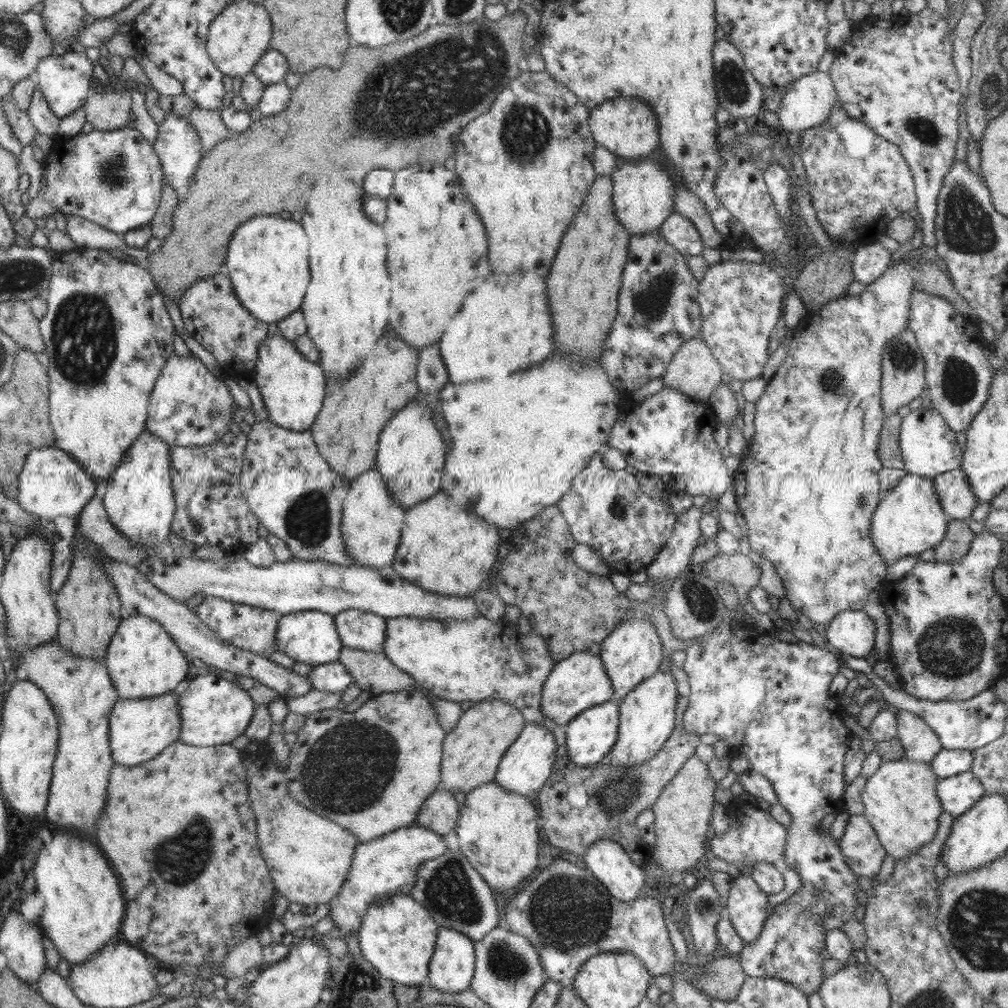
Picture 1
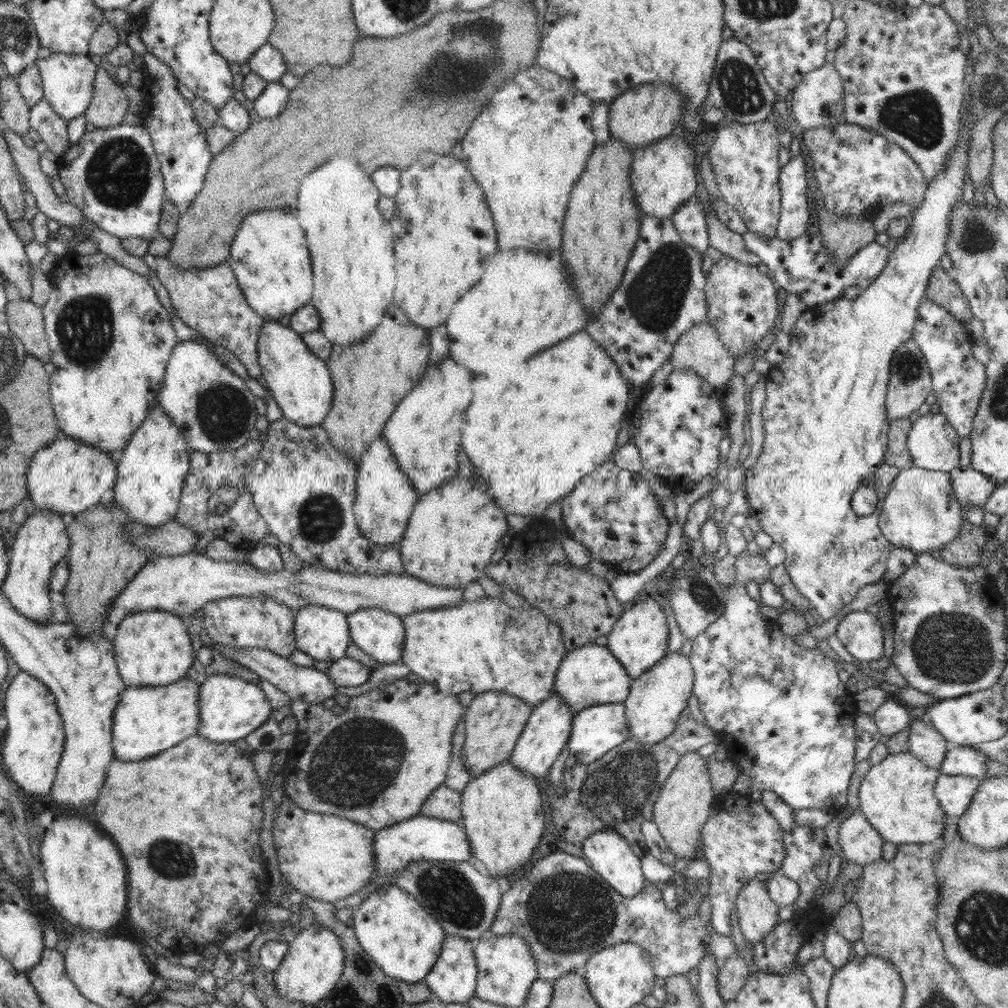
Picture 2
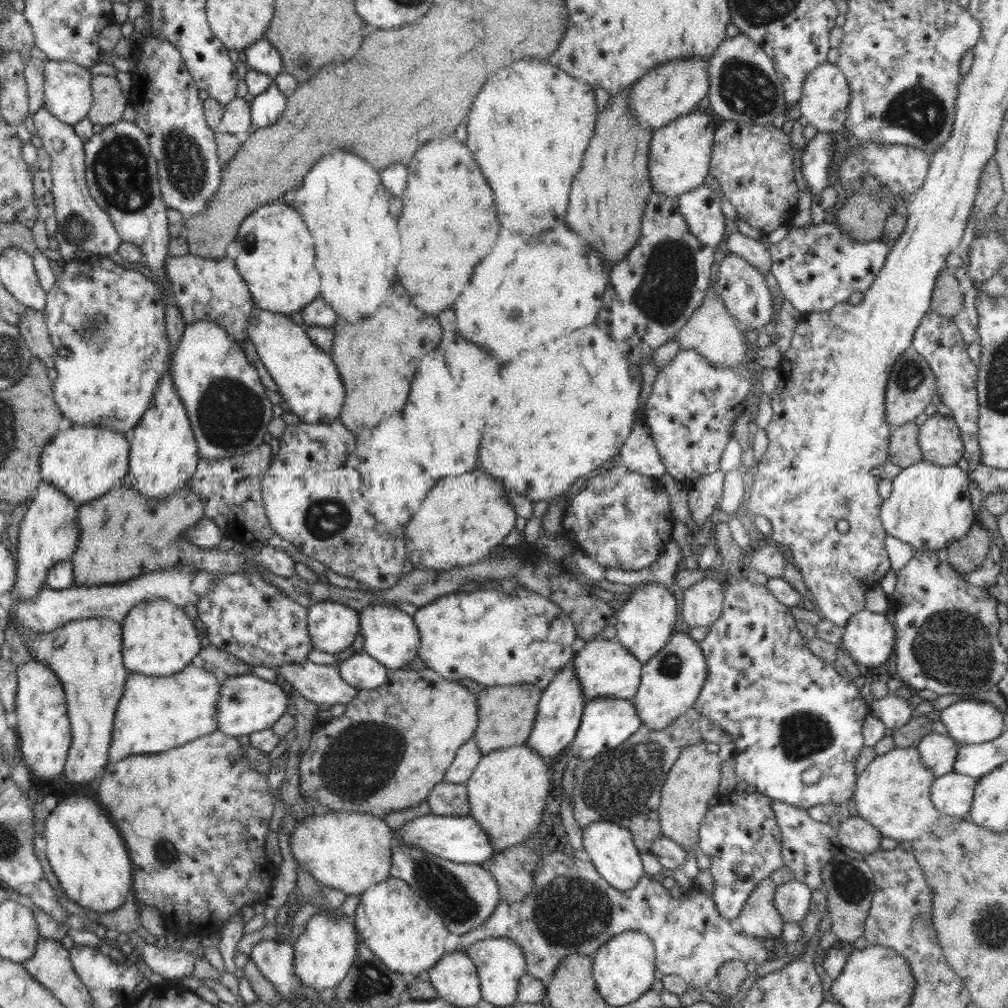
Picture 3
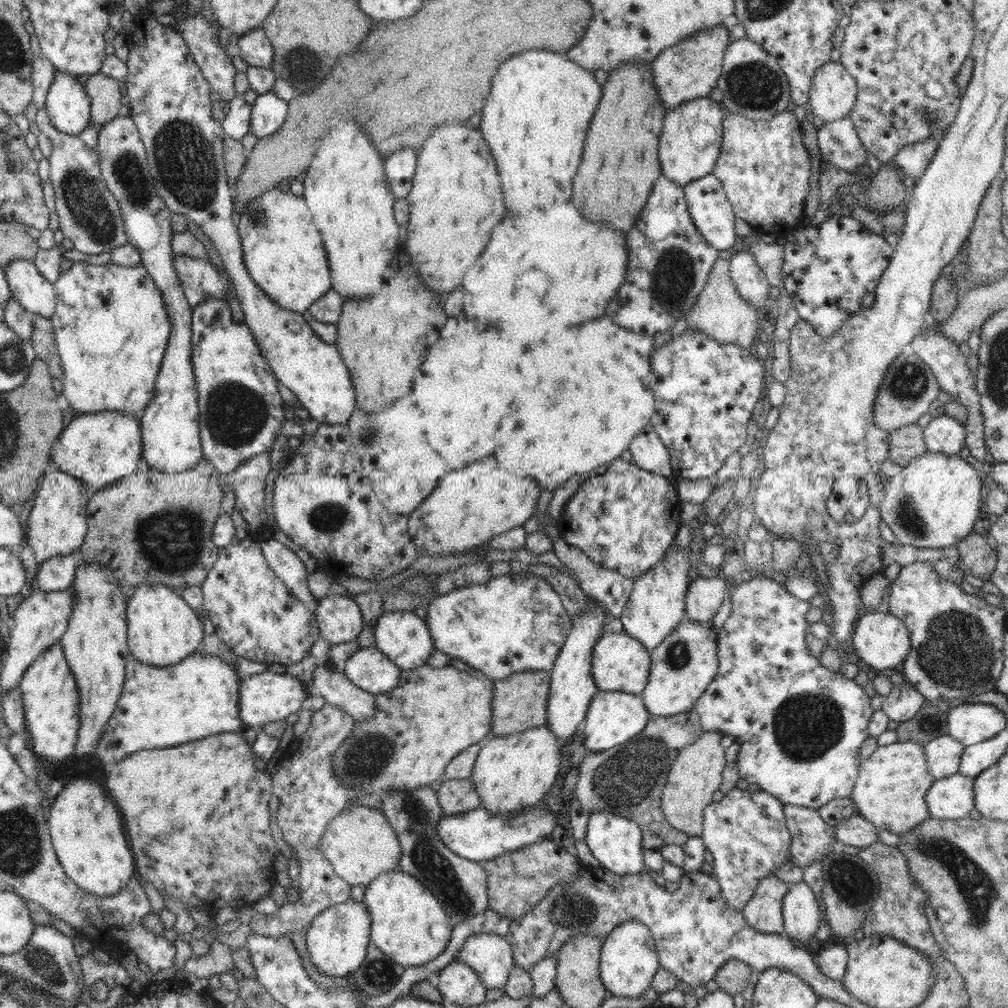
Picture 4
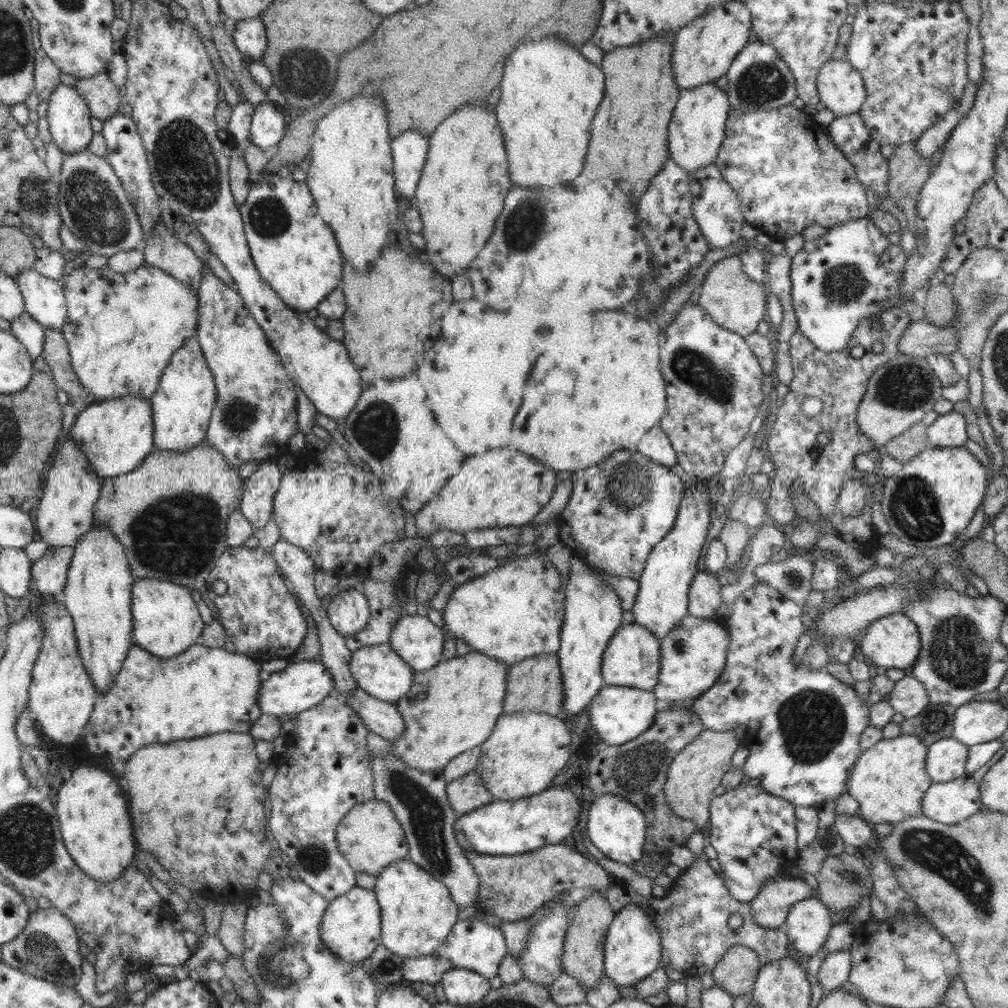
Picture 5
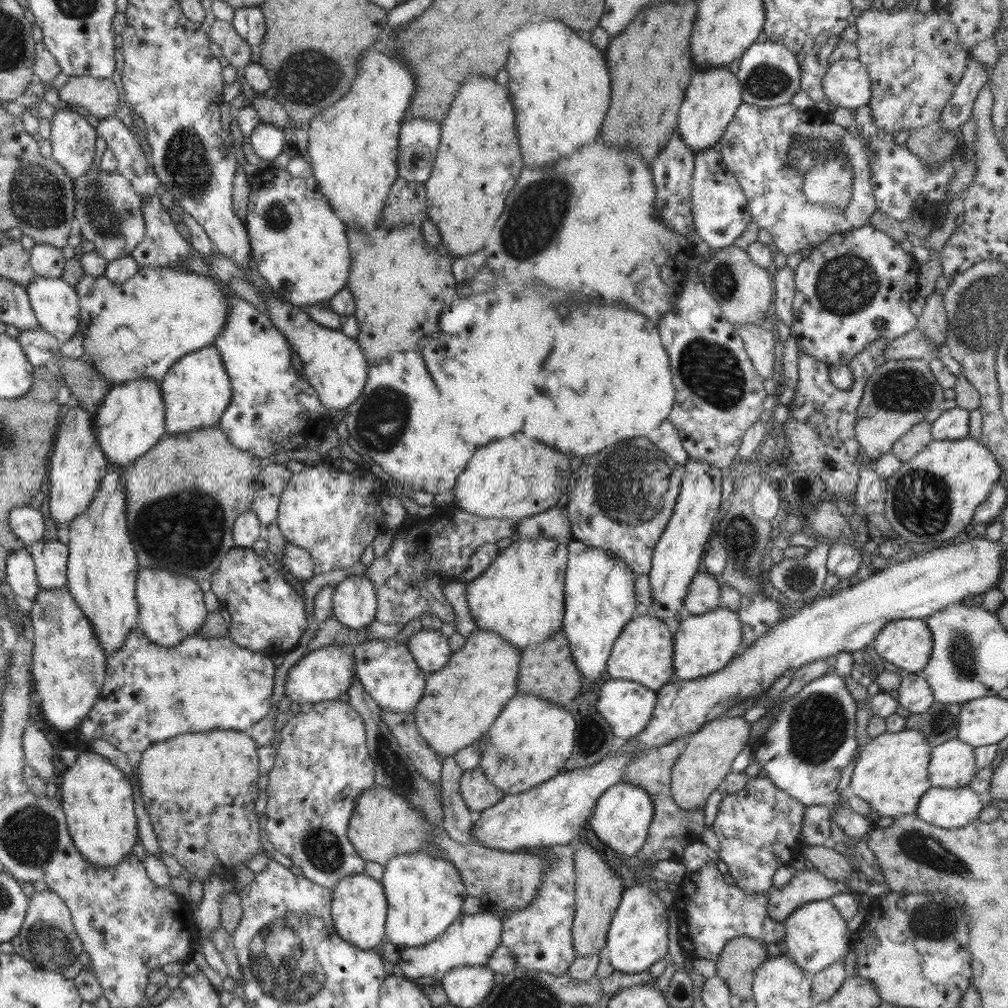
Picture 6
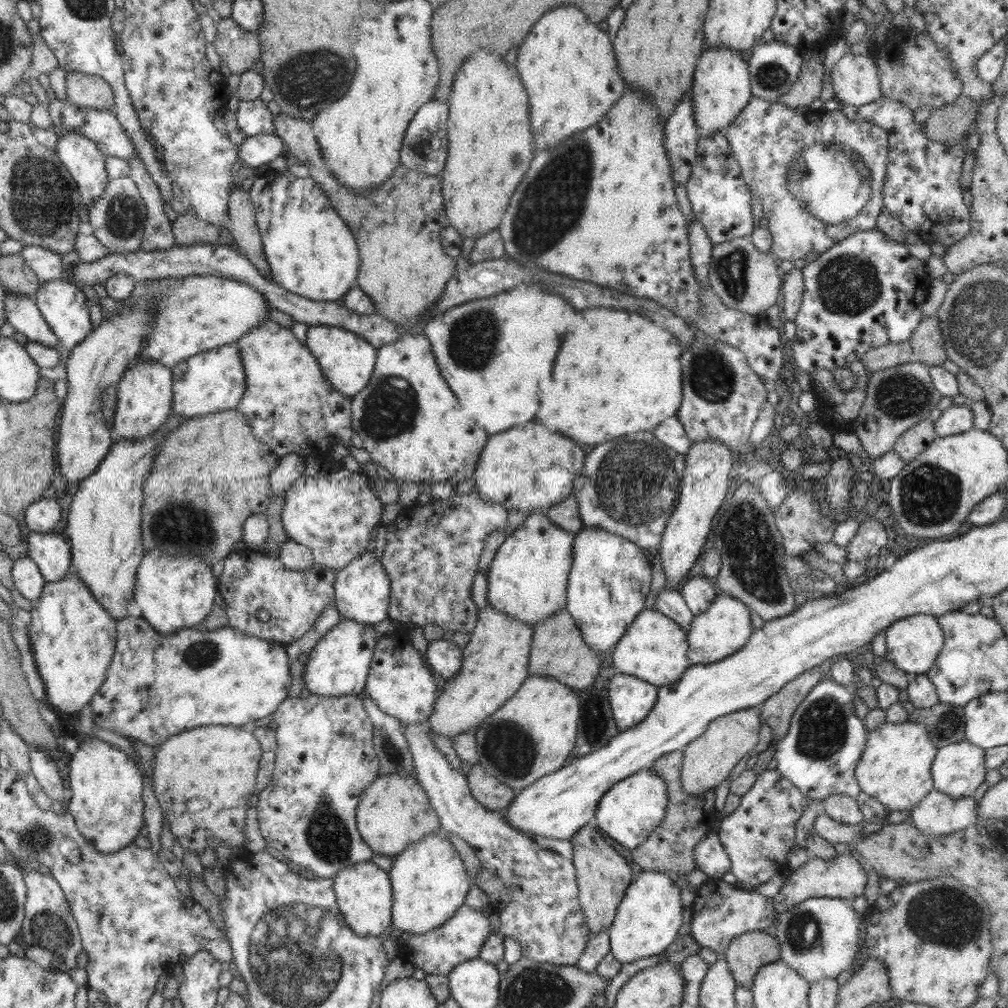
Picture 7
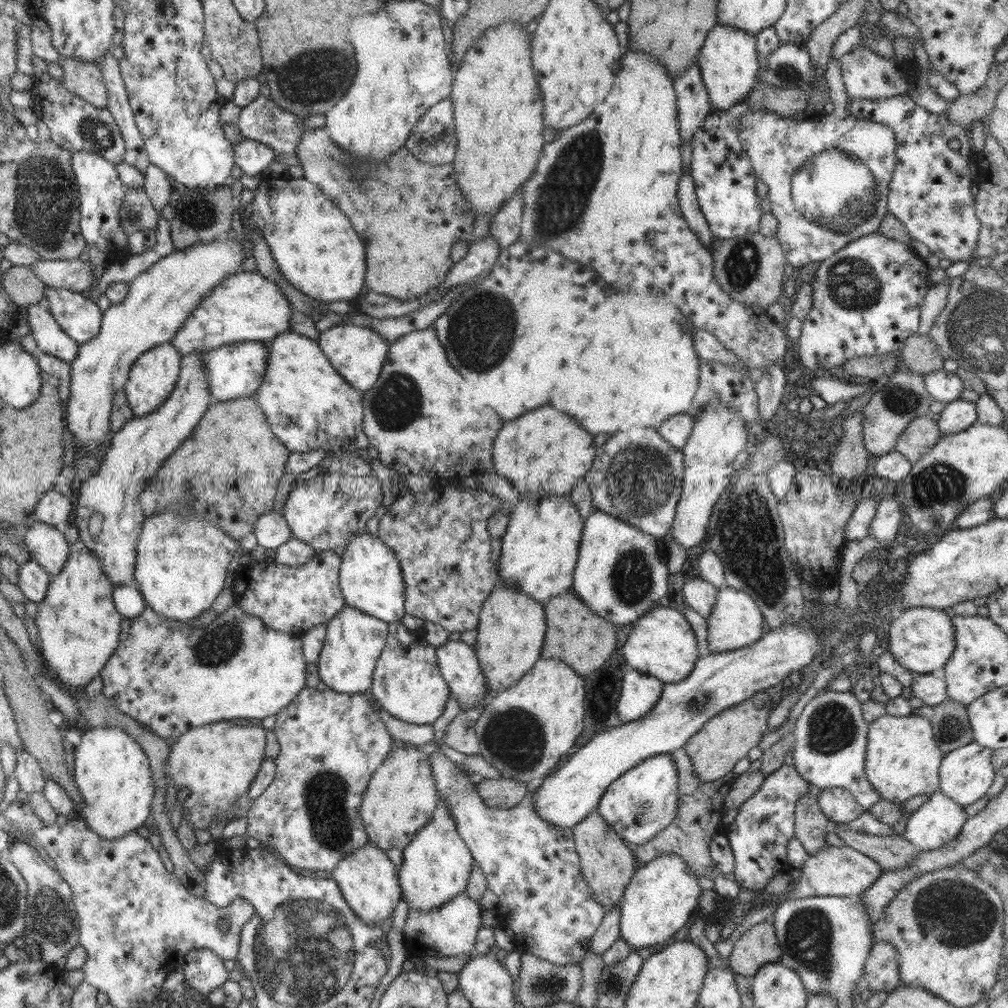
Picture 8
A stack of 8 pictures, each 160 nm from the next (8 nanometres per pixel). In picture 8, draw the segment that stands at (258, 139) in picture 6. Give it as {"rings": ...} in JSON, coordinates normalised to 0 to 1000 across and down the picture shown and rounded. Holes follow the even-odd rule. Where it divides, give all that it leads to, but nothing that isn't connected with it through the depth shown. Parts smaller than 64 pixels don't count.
{"rings":[[[242,138],[231,144],[232,159],[243,176],[248,175],[248,179],[254,173],[264,173],[265,165],[273,157],[273,151],[265,144],[253,139]]]}

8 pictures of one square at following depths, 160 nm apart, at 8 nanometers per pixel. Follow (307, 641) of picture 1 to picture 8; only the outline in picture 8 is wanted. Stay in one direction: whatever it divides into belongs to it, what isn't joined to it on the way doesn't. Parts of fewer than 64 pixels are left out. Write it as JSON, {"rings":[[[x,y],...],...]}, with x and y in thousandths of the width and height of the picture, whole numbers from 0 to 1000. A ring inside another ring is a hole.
{"rings":[[[363,527],[345,537],[341,547],[336,580],[342,599],[381,617],[397,616],[402,609],[402,581],[392,548],[383,543],[375,532],[368,532]]]}

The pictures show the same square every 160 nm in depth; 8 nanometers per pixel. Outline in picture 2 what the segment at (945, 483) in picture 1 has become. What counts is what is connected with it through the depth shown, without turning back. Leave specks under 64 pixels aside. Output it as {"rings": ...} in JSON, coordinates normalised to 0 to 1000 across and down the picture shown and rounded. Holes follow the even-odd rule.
{"rings":[[[963,463],[948,464],[943,467],[944,483],[951,498],[956,516],[964,502],[976,503],[980,493],[987,486],[988,479]]]}

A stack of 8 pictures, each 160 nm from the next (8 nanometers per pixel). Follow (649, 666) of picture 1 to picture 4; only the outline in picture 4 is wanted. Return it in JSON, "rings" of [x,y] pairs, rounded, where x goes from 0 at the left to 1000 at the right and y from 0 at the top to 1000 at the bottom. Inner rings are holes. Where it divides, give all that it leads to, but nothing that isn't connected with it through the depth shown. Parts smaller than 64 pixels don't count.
{"rings":[[[671,538],[645,565],[628,574],[628,584],[615,611],[618,626],[634,635],[643,646],[653,641],[681,613],[680,593],[685,574],[684,543],[675,545]]]}

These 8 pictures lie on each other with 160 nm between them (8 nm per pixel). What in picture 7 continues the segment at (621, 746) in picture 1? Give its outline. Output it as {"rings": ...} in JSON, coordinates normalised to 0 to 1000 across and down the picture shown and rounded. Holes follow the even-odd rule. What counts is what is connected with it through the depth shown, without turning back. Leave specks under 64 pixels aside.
{"rings":[[[714,586],[696,609],[688,611],[685,618],[685,623],[682,625],[682,650],[686,661],[706,659],[725,649],[727,650],[728,646],[743,637],[747,626],[741,600]]]}

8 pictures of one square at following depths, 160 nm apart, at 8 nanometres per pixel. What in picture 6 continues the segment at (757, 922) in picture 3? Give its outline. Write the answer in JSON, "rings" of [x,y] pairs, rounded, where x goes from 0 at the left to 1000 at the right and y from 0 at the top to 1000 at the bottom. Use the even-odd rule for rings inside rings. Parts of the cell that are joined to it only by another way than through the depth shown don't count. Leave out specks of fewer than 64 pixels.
{"rings":[[[809,861],[792,864],[782,877],[773,881],[766,878],[761,884],[762,908],[768,914],[779,915],[784,907],[802,895],[823,893],[828,888],[846,885],[842,875],[825,874]]]}

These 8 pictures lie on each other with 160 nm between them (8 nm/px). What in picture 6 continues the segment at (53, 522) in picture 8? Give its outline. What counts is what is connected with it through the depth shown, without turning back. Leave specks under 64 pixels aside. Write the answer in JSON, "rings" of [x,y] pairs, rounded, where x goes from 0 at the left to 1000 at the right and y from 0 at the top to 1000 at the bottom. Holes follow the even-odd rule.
{"rings":[[[30,501],[13,504],[9,508],[7,519],[14,531],[26,542],[42,537],[46,526],[42,508]]]}

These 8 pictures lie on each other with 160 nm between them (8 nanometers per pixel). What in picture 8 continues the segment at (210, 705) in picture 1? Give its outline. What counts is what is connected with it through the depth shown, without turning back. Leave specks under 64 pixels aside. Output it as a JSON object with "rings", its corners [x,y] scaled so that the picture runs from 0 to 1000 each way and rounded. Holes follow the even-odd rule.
{"rings":[[[342,602],[324,617],[324,626],[313,661],[319,682],[333,687],[364,688],[375,652],[386,628],[386,618],[361,609],[358,604]]]}

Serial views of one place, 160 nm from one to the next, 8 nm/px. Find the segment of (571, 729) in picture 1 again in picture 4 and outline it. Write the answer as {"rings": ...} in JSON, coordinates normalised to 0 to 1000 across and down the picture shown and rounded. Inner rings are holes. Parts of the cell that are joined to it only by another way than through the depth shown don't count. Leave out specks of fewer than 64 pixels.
{"rings":[[[593,685],[581,705],[580,742],[583,742],[583,746],[593,746],[620,737],[635,728],[645,713],[646,708],[642,705],[636,689]]]}

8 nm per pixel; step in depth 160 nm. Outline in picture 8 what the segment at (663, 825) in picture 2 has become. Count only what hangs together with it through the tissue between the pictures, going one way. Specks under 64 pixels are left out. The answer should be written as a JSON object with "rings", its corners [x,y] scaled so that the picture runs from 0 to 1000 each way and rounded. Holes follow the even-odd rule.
{"rings":[[[753,687],[739,696],[707,710],[682,735],[678,743],[687,755],[689,769],[696,776],[709,775],[720,770],[732,754],[738,752],[745,742],[754,738],[756,730],[761,726],[762,711],[769,694],[769,688]]]}

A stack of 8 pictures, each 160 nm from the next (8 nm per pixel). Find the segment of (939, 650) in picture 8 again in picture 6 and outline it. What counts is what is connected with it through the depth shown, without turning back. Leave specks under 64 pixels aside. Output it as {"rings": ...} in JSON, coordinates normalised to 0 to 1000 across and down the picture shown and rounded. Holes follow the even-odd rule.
{"rings":[[[917,614],[884,615],[867,635],[871,651],[897,668],[912,668],[924,652],[926,631]]]}

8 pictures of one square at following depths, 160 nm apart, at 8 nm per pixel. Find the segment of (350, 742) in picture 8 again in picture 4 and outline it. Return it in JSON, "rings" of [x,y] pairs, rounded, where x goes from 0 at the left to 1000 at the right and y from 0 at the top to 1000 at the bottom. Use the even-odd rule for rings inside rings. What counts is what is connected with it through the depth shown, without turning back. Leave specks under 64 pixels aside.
{"rings":[[[322,697],[316,704],[310,705],[312,707],[310,708],[308,721],[298,730],[298,734],[292,740],[288,740],[288,752],[282,754],[278,758],[278,763],[269,771],[271,789],[278,794],[275,816],[280,824],[282,833],[286,838],[290,839],[295,849],[298,862],[296,874],[298,875],[300,887],[298,887],[298,895],[283,897],[276,903],[274,908],[268,909],[252,906],[248,915],[248,923],[258,929],[276,930],[282,929],[286,925],[295,926],[302,923],[302,921],[304,922],[304,919],[308,918],[317,905],[333,897],[339,897],[348,893],[349,880],[343,874],[339,874],[331,865],[328,855],[323,853],[318,843],[316,843],[316,833],[319,831],[327,813],[335,810],[343,802],[345,796],[349,796],[349,794],[353,796],[360,789],[354,788],[346,780],[340,780],[330,765],[330,746],[351,724],[352,714],[343,705],[327,697]]]}

